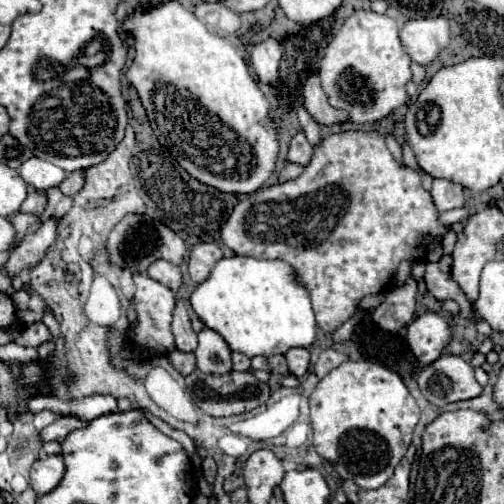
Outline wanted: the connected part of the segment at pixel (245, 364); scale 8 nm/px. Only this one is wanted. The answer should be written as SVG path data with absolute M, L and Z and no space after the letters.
M232 353L232 369L234 371L250 371L250 357L244 353Z

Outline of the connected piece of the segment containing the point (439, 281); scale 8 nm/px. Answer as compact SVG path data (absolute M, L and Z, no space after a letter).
M426 263L426 273L424 273L424 281L428 291L444 301L444 299L454 299L460 305L460 311L464 317L468 317L470 313L470 301L466 299L464 291L460 289L460 285L452 279L450 273L444 273L438 269L438 263Z

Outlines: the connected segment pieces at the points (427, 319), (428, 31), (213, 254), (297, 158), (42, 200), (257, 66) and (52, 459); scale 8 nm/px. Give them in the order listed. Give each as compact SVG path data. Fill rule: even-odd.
M424 313L408 325L408 345L422 365L434 363L452 341L448 321L438 313Z
M444 17L410 19L400 29L400 41L412 61L428 65L450 43L450 27Z
M200 243L192 249L190 253L190 261L188 261L188 273L192 277L192 281L198 285L202 281L208 279L212 267L224 257L222 249L214 243Z
M300 131L298 135L294 135L290 149L288 149L288 161L296 163L296 165L308 165L312 157L312 145L306 141L306 135Z
M34 191L34 193L30 193L30 195L24 199L24 203L22 203L20 211L22 211L22 213L40 215L40 213L44 211L46 203L48 203L48 201L46 201L46 195L44 195L42 191Z
M268 37L260 41L258 45L254 45L252 55L250 55L250 63L258 79L274 87L280 85L280 77L278 77L280 59L282 59L282 47L280 47L280 41L274 37Z
M48 455L46 459L38 459L30 469L32 487L38 495L50 493L64 477L64 459L62 455Z

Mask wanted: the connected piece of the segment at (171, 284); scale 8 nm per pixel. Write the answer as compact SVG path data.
M158 259L156 263L152 263L152 267L146 273L152 279L166 285L168 289L172 289L174 293L178 293L178 289L182 287L182 271L180 271L180 267L172 265L172 263L164 261L164 259Z

